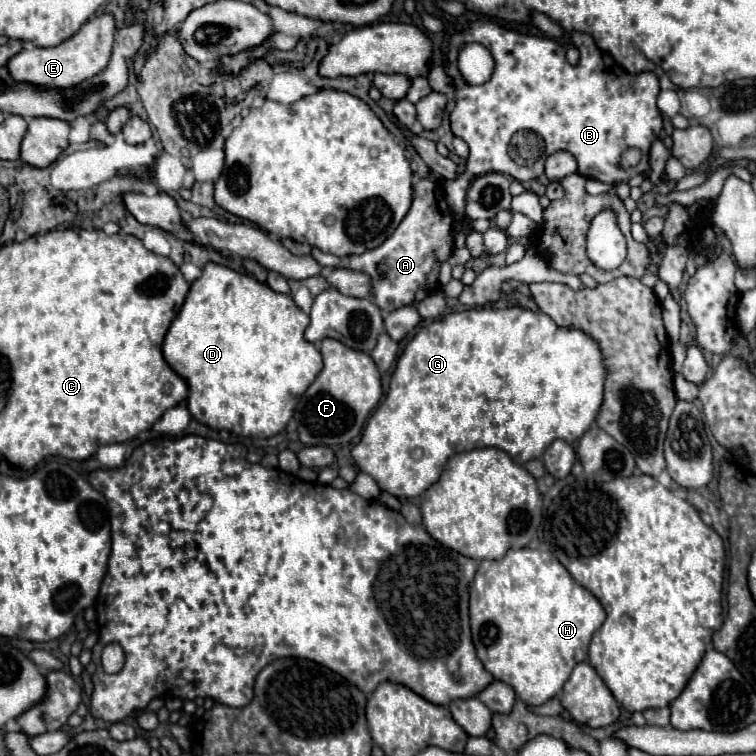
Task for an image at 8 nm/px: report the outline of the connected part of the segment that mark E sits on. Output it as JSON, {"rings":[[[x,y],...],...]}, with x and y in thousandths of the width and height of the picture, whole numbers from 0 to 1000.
{"rings":[[[130,17],[116,30],[108,33],[103,44],[98,44],[93,52],[82,54],[74,62],[42,62],[29,65],[13,83],[8,86],[13,94],[13,102],[24,110],[40,110],[56,118],[93,118],[103,115],[103,110],[130,99],[130,94],[138,94],[151,60],[151,22],[146,17]]]}

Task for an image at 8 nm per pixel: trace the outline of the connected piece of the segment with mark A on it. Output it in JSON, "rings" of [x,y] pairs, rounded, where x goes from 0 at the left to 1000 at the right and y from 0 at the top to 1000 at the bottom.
{"rings":[[[561,234],[550,245],[548,266],[526,303],[497,329],[484,332],[479,337],[463,337],[458,356],[484,361],[492,369],[492,398],[505,411],[521,411],[545,401],[550,385],[574,382],[577,374],[566,377],[566,364],[574,348],[590,348],[601,335],[601,284],[587,263],[585,247]]]}

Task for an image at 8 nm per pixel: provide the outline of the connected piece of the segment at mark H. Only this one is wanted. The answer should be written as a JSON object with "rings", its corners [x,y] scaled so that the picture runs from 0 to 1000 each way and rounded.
{"rings":[[[675,726],[659,742],[635,742],[622,776],[622,827],[632,872],[653,898],[680,909],[696,933],[717,933],[743,914],[757,885],[778,872],[783,840],[796,829],[802,811],[794,795],[765,774],[730,731]]]}

